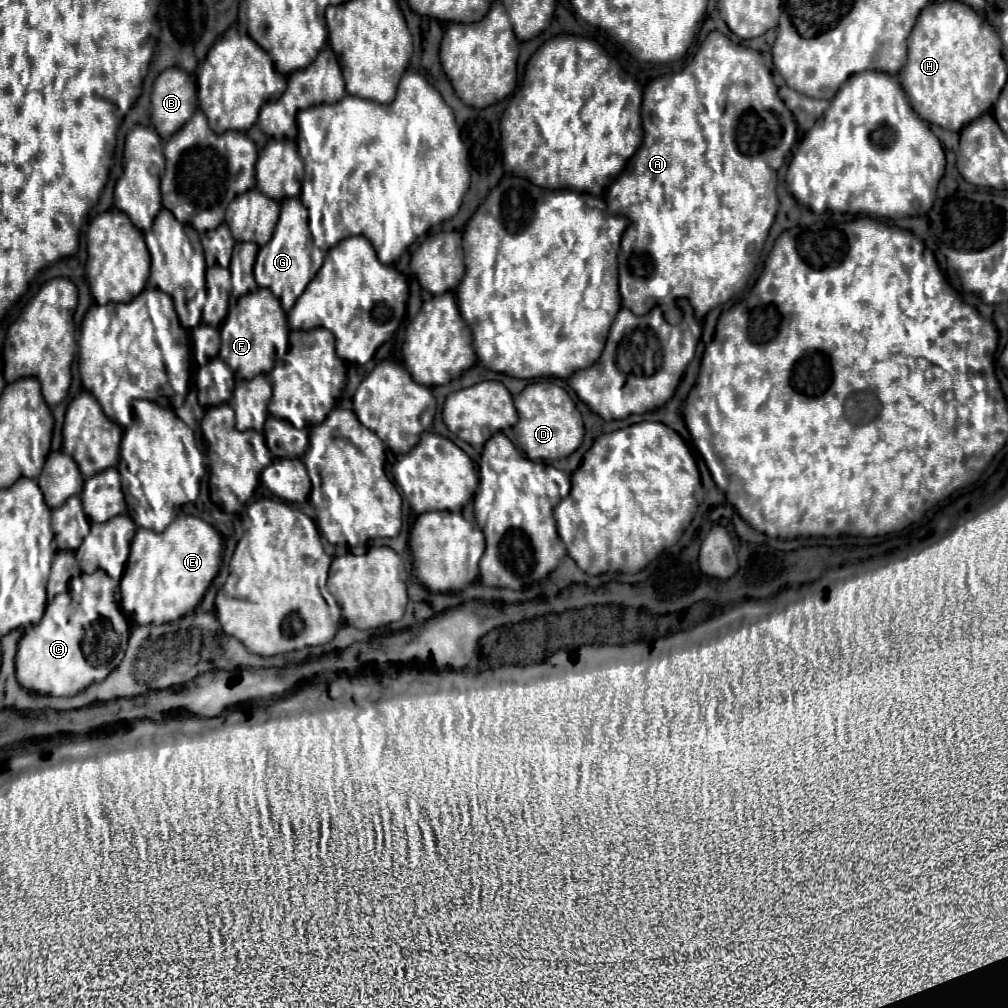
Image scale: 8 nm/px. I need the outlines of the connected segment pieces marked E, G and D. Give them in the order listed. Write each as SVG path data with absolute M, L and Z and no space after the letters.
M195 516L173 520L163 532L137 528L125 574L119 584L123 612L131 612L135 624L175 622L195 610L221 568L221 534Z
M299 198L283 200L281 202L281 216L269 244L262 246L258 252L254 265L254 278L261 288L269 289L275 298L283 304L283 310L289 312L295 300L303 294L315 272L323 264L326 252L313 244L311 230L307 224L307 208L301 204Z
M533 382L525 386L523 392L515 396L515 408L519 420L515 424L515 436L519 448L531 460L559 460L573 454L583 440L583 422L581 414L575 408L575 402L561 386L550 382Z

